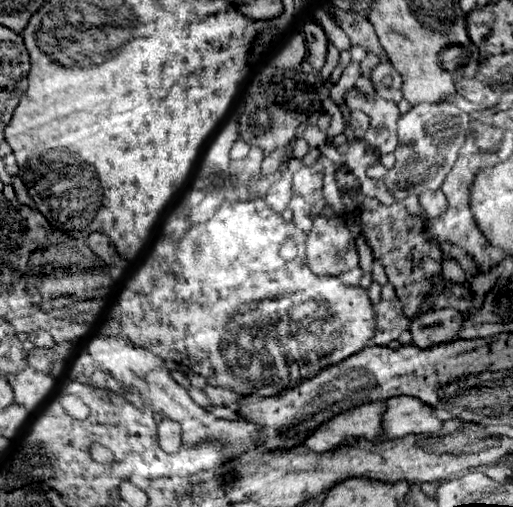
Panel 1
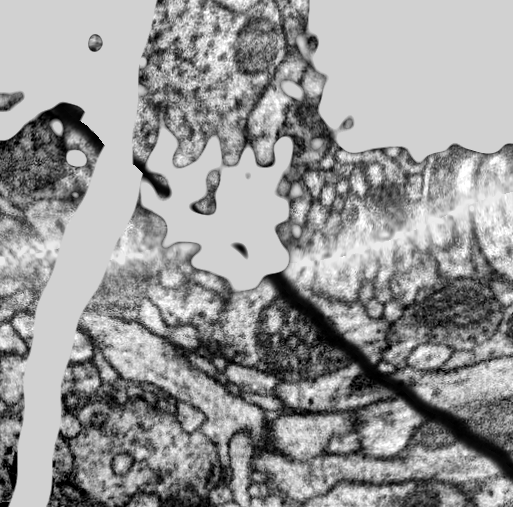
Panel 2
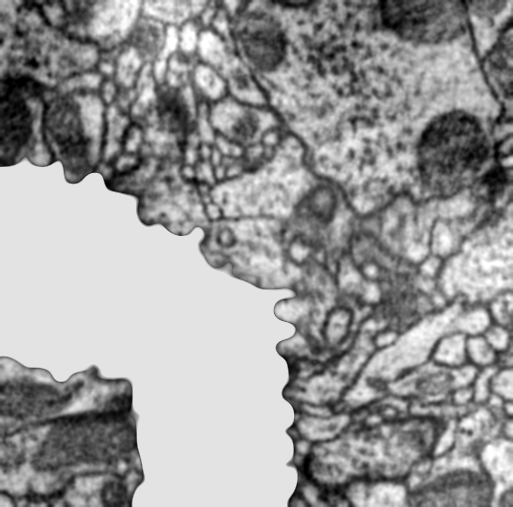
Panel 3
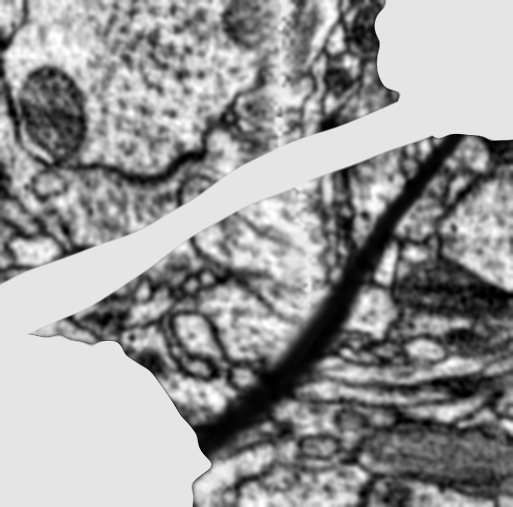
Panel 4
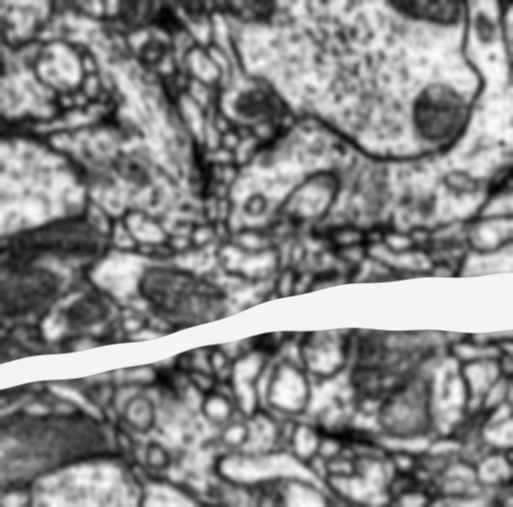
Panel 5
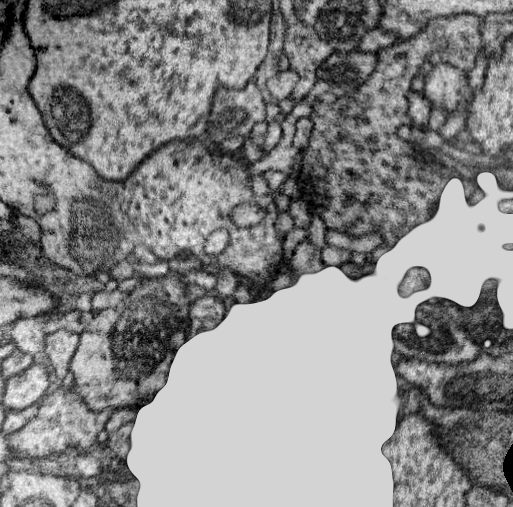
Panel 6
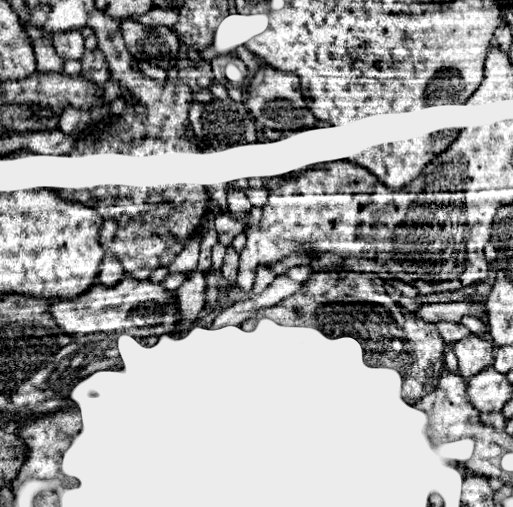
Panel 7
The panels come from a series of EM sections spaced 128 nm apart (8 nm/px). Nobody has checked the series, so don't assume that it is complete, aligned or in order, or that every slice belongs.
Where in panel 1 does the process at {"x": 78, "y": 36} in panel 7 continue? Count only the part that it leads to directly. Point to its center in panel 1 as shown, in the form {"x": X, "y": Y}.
{"x": 430, "y": 135}

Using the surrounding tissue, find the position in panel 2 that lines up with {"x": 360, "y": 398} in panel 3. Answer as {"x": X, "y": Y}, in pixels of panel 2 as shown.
{"x": 165, "y": 383}

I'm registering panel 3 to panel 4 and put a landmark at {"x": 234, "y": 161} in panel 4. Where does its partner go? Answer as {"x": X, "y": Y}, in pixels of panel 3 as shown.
{"x": 286, "y": 170}

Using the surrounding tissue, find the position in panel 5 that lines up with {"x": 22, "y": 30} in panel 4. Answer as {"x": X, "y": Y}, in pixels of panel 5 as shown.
{"x": 468, "y": 66}

